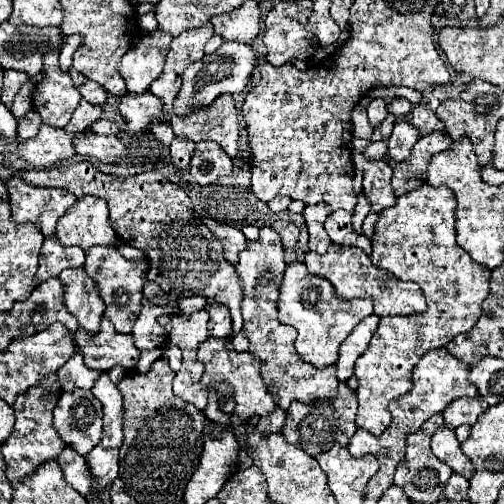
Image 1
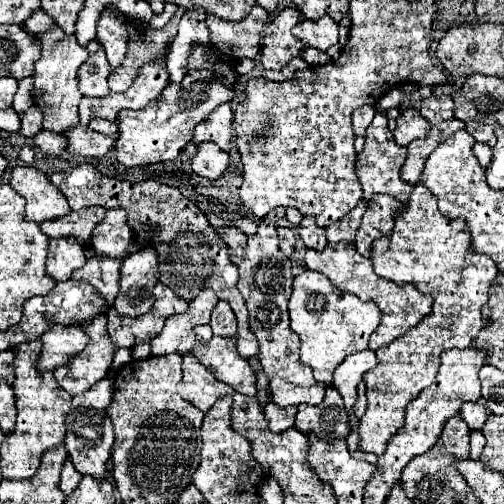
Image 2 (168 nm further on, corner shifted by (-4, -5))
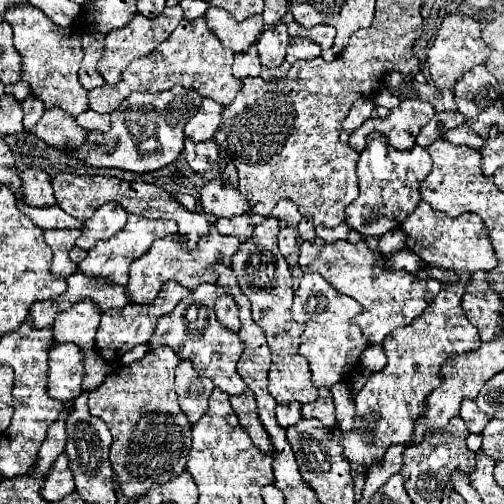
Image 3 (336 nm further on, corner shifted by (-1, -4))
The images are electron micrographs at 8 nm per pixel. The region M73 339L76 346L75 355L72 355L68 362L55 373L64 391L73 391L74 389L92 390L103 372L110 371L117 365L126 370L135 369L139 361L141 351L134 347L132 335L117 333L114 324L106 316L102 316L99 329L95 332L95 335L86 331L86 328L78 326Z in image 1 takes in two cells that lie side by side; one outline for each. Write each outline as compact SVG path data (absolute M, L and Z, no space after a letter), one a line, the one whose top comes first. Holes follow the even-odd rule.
M102 316L95 335L78 326L75 336L76 351L90 369L107 372L117 365L126 370L135 369L141 351L136 350L131 334L117 333L114 324Z
M76 351L75 355L72 355L68 362L58 369L55 375L60 380L64 391L73 391L74 389L92 390L102 373L103 371L86 367L83 363L82 354Z

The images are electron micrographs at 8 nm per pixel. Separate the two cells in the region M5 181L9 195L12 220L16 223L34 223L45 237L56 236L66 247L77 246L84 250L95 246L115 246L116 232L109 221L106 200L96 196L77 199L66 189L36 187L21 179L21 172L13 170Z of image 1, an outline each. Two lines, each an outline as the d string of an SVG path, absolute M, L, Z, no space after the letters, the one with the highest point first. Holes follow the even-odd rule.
M13 170L5 181L9 195L12 220L34 223L45 237L55 236L58 220L77 200L66 189L36 187L21 179L21 172Z
M82 196L77 199L56 223L55 236L66 247L77 246L84 250L95 246L115 246L116 232L109 221L109 207L106 200L96 196Z

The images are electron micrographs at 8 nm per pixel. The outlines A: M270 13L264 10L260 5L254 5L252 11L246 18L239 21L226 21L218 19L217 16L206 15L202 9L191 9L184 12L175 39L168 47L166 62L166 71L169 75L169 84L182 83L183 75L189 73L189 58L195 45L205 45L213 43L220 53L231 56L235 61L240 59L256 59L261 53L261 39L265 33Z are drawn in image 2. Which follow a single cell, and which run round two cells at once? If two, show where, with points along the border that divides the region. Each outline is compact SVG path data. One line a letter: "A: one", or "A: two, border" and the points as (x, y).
A: two, border (207, 15), (205, 25), (209, 32), (209, 39), (212, 42)

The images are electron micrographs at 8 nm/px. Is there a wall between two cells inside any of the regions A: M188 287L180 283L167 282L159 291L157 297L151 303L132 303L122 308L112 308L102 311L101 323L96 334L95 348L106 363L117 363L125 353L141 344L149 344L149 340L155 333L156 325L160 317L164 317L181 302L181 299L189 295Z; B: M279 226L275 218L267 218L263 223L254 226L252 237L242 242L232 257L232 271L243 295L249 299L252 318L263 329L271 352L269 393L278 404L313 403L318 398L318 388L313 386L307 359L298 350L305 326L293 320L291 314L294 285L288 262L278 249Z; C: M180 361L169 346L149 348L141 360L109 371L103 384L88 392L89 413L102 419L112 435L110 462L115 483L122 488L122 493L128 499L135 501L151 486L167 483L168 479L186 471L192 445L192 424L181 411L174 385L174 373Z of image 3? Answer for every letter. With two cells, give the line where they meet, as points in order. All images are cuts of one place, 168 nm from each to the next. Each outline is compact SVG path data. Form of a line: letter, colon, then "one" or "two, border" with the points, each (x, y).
A: one
B: one
C: one

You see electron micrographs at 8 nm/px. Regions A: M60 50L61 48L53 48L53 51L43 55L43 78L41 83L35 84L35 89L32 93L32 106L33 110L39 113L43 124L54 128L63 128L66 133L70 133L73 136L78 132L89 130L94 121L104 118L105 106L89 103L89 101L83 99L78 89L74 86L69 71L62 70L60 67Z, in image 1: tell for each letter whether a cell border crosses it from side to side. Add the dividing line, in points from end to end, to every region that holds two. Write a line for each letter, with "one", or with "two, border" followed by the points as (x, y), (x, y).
A: two, border (82, 98), (77, 103), (69, 121), (63, 128)

